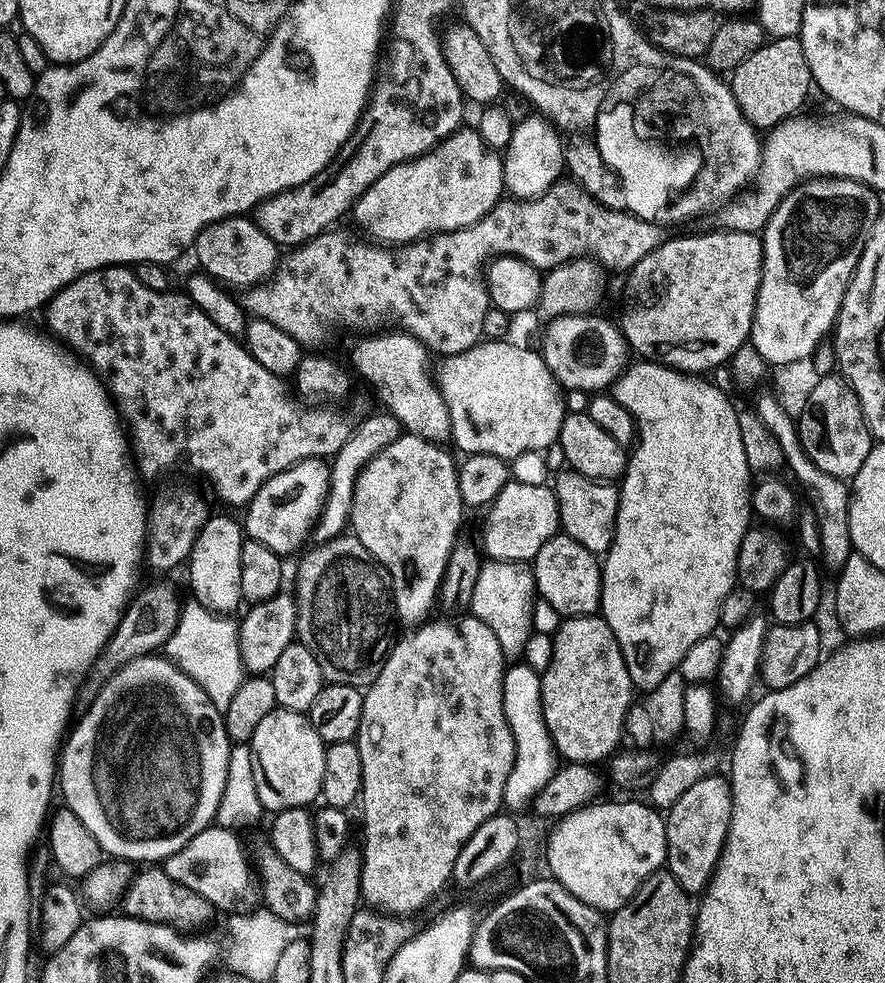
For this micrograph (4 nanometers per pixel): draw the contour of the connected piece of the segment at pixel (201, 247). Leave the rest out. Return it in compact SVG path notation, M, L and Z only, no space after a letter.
M244 214L207 224L198 234L195 252L197 262L204 267L201 269L214 280L227 285L240 284L245 280L245 285L254 286L272 274L278 260L276 243L256 225L255 219Z

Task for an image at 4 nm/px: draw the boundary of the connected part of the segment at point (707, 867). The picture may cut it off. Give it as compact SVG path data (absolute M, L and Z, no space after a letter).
M711 774L690 786L666 812L666 867L678 878L685 892L698 894L707 887L720 851L724 848L724 839L728 836L728 820L731 817L732 793L729 781L719 780Z

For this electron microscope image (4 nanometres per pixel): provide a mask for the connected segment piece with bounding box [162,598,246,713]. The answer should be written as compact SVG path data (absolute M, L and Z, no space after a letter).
M192 598L189 599L189 604L187 601L181 607L178 626L174 626L174 634L170 634L162 649L163 655L187 674L210 697L213 706L221 713L226 710L226 706L230 706L230 698L234 698L234 690L238 690L240 683L246 679L246 674L240 665L237 635L238 624L235 619L218 616L203 608L195 598Z

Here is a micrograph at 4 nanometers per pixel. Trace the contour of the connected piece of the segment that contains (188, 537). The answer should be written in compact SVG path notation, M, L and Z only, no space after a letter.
M168 484L156 496L156 501L150 504L150 521L146 526L146 564L153 568L156 574L166 574L170 568L183 565L192 553L194 542L208 520L210 509L208 504L186 485Z

